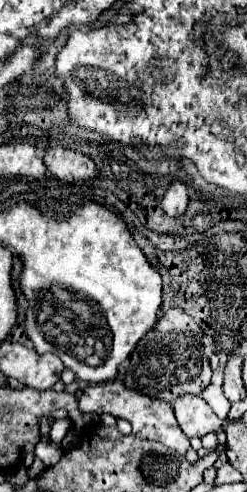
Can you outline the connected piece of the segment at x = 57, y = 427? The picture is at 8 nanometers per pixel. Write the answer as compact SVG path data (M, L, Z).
M57 419L55 423L53 423L53 427L51 427L51 441L53 443L57 443L57 445L61 445L61 441L63 441L63 437L67 435L67 431L71 429L71 425L69 425L69 419Z

